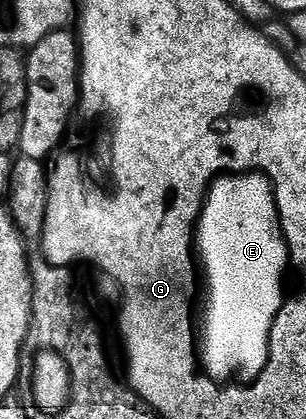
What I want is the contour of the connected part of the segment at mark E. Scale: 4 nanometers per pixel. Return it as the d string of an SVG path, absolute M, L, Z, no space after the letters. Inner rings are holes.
M244 172L223 174L211 183L202 216L198 220L196 252L204 269L205 287L206 284L210 287L206 329L200 332L201 367L206 375L219 382L252 381L262 373L270 357L270 331L284 303L282 279L290 264L290 250L282 236L282 223L274 201L274 186L269 178L257 172Z

